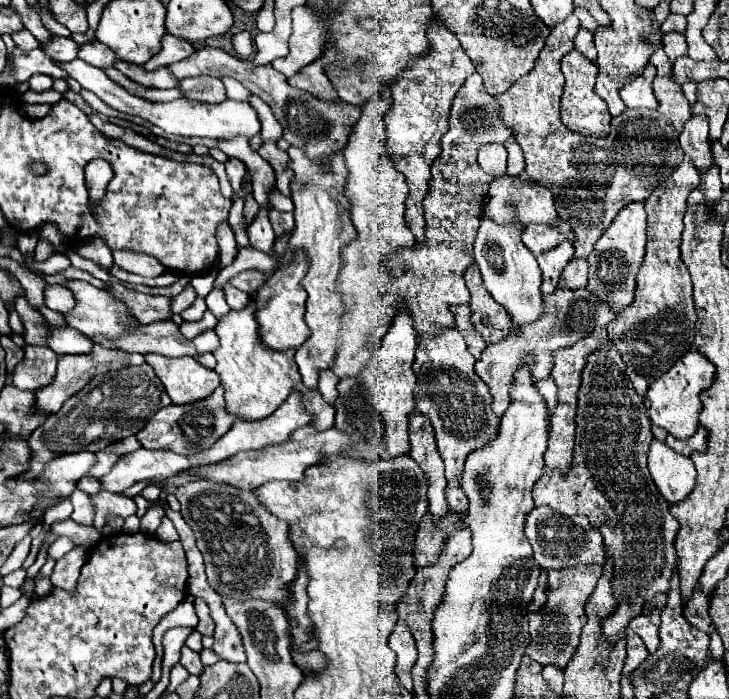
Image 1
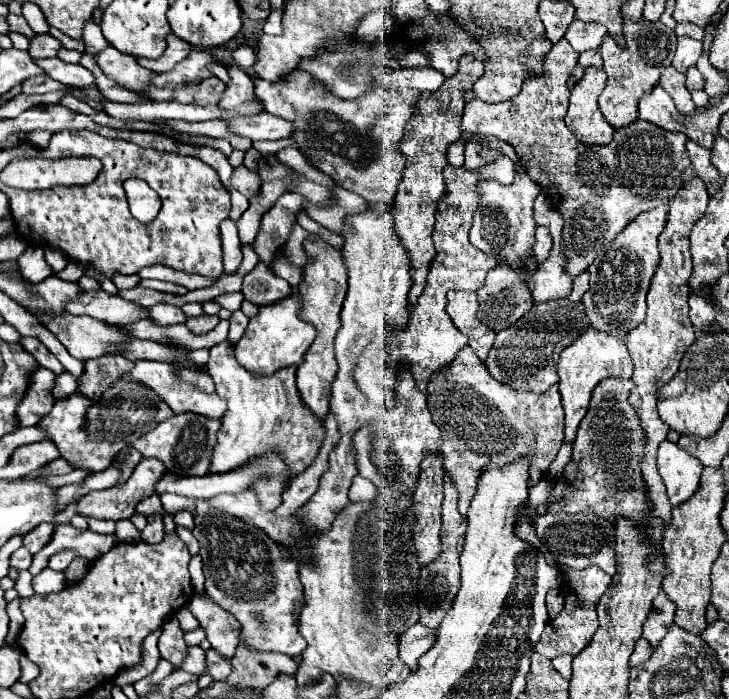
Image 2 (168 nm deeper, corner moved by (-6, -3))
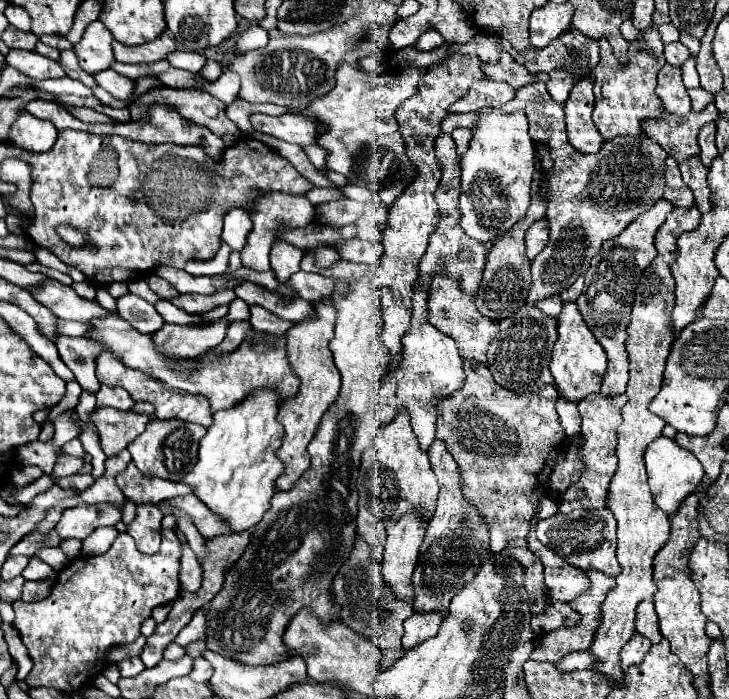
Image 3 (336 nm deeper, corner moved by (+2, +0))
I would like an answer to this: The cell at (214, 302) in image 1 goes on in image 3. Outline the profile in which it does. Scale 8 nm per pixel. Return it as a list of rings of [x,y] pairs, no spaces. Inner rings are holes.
[[[249,320],[231,322],[225,340],[215,348],[215,352],[233,352],[233,348],[237,348],[237,344],[241,344],[241,340],[247,336],[249,330],[251,330],[251,322]]]

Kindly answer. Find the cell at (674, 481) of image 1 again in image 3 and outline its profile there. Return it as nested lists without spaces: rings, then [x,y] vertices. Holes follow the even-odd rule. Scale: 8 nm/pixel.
[[[659,436],[657,440],[653,440],[647,446],[647,450],[645,450],[645,466],[647,466],[647,474],[649,474],[649,486],[651,486],[651,492],[653,492],[653,500],[667,514],[673,514],[679,508],[679,504],[691,492],[695,492],[697,484],[705,476],[699,460],[689,450],[681,448],[679,444],[675,444],[673,438],[665,438],[665,436]]]

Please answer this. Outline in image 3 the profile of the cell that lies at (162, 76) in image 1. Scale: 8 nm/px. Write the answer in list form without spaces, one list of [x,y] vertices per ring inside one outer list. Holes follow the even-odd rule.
[[[93,22],[85,30],[81,42],[73,46],[73,50],[79,58],[81,68],[89,74],[97,74],[115,64],[111,44],[113,44],[111,32],[101,22]]]

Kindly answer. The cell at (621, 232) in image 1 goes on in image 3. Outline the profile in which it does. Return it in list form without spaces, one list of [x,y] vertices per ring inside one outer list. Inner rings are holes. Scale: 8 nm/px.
[[[657,200],[651,210],[643,212],[641,216],[637,216],[637,220],[633,220],[623,232],[621,236],[615,236],[611,240],[607,240],[599,254],[593,256],[587,272],[585,272],[585,290],[581,292],[581,296],[577,298],[577,308],[585,320],[585,324],[589,326],[589,330],[595,334],[597,342],[605,348],[607,352],[607,360],[609,360],[609,368],[601,386],[601,394],[623,394],[627,388],[627,368],[629,368],[629,360],[627,360],[627,350],[625,350],[625,342],[627,342],[627,324],[631,318],[631,308],[633,308],[633,300],[635,300],[635,288],[637,282],[643,274],[643,270],[651,264],[651,260],[657,256],[653,238],[657,228],[665,222],[665,216],[673,210],[673,204],[667,200]]]

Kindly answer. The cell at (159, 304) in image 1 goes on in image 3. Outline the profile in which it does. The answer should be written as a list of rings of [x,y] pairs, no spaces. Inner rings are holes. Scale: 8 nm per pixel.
[[[45,280],[39,288],[31,290],[31,294],[35,296],[37,302],[41,302],[43,306],[47,306],[57,318],[63,318],[63,320],[91,322],[91,320],[95,320],[95,318],[107,318],[109,314],[113,314],[113,312],[105,310],[103,306],[99,306],[97,302],[93,302],[93,300],[85,300],[85,298],[77,296],[77,294],[73,292],[71,286],[63,286],[63,284],[59,284],[59,282],[55,282],[55,280]]]

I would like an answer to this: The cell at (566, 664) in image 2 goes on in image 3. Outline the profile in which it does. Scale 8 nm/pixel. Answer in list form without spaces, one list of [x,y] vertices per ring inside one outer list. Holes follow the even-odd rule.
[[[569,652],[565,654],[557,664],[555,668],[559,672],[573,672],[573,670],[585,670],[589,668],[589,654],[587,652]]]

